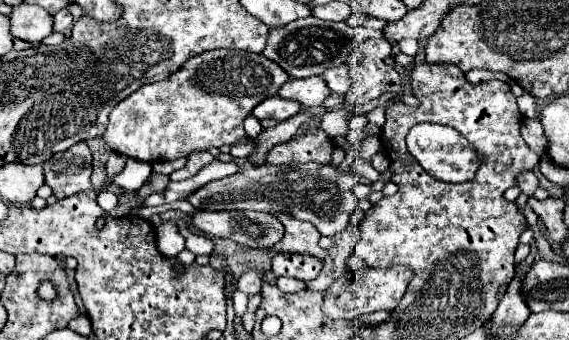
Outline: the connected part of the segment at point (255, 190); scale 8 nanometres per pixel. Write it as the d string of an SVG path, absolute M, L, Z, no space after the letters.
M293 165L293 167L251 167L235 175L211 181L187 195L187 201L203 211L265 211L265 213L291 213L303 221L309 221L317 227L323 237L333 237L341 233L351 213L357 209L357 197L353 195L353 185L357 177L353 173L341 175L331 165Z

